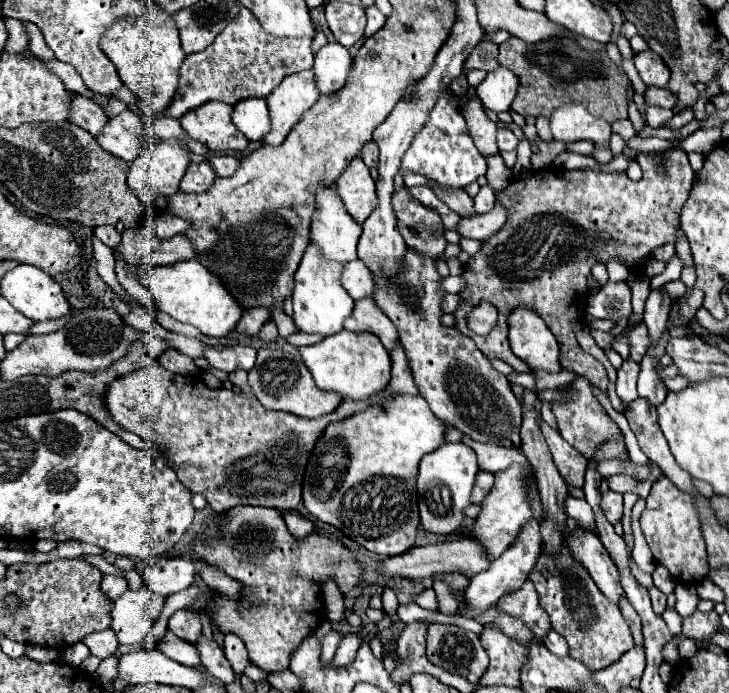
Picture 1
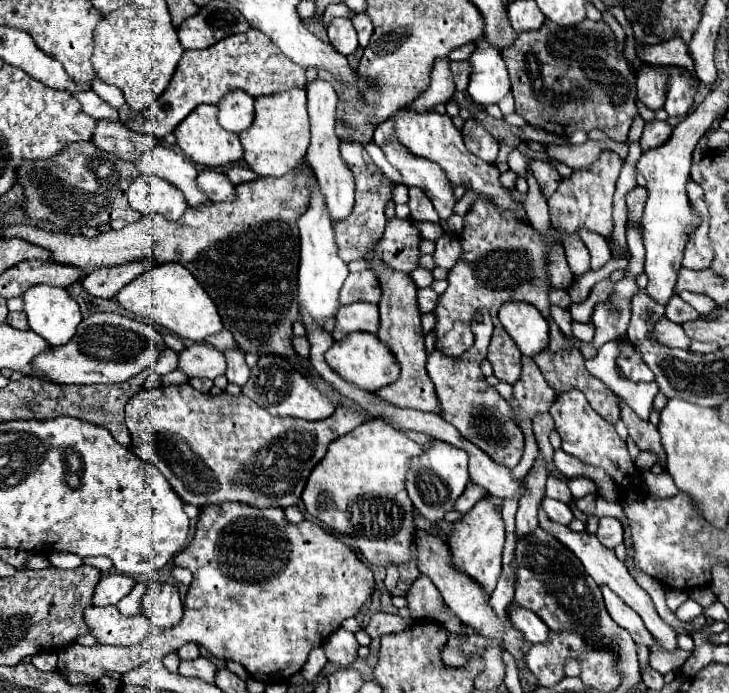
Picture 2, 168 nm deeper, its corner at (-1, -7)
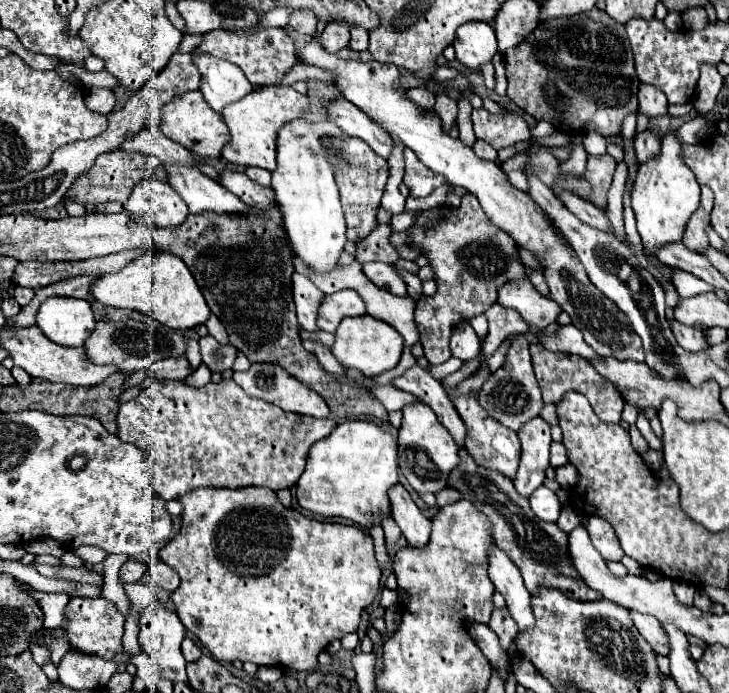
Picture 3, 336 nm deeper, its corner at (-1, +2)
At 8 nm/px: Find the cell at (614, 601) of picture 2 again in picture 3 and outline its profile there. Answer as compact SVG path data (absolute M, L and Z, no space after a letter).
M629 609L629 617L637 631L643 635L643 639L653 647L655 653L667 655L669 653L669 639L665 637L665 631L661 629L661 623L653 615L643 615Z

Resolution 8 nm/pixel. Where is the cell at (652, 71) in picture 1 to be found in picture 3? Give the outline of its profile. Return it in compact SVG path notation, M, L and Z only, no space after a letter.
M639 85L639 111L649 117L659 117L667 113L667 97L653 85Z

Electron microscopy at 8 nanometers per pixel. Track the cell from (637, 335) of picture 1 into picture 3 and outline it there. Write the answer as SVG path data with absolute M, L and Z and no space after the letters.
M671 319L671 321L669 321L669 327L671 327L675 339L679 341L679 345L681 345L683 349L701 351L701 349L707 347L701 329L689 329L687 325L681 325L677 319Z

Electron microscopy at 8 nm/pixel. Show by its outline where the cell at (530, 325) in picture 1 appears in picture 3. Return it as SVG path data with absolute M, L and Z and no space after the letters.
M509 281L499 289L499 303L513 309L529 327L545 329L561 313L561 305L535 291L531 281Z

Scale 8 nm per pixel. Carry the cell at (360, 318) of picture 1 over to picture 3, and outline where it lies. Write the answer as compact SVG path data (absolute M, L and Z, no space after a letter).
M345 289L333 295L325 295L325 305L321 305L321 315L317 323L321 325L323 331L335 333L343 317L361 317L365 313L367 309L361 295L353 289Z

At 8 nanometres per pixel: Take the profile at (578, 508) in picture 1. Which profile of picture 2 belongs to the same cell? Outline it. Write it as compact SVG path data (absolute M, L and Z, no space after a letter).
M545 496L545 498L541 500L541 508L545 510L547 518L553 520L553 522L557 522L557 524L569 524L569 522L573 520L571 508L569 508L567 504L559 502L559 500L553 500L553 498L547 498L547 496Z

